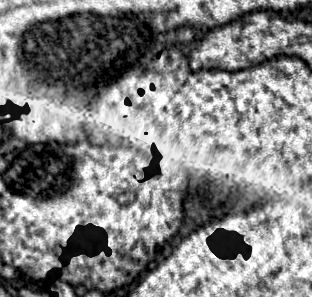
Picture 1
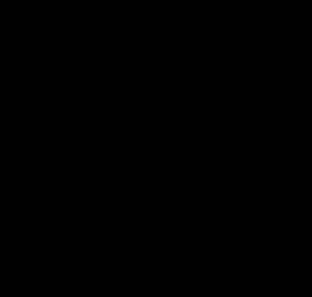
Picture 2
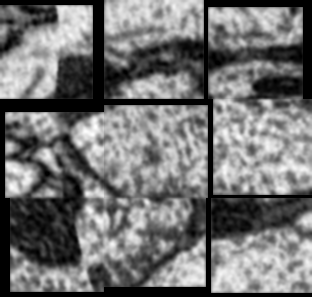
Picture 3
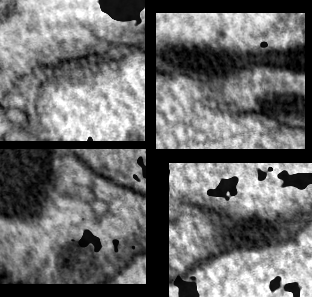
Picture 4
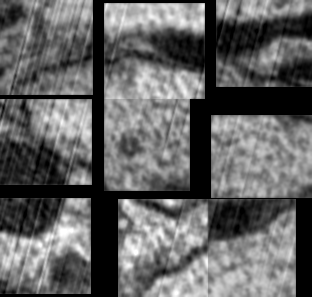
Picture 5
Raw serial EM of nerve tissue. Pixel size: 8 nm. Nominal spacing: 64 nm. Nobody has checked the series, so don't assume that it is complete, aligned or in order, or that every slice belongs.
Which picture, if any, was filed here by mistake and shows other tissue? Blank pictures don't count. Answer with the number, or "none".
none

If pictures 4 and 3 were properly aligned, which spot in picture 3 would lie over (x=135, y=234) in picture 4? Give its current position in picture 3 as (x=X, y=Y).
(x=147, y=247)

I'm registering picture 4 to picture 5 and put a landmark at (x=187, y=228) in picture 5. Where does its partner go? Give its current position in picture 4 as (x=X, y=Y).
(x=188, y=238)

